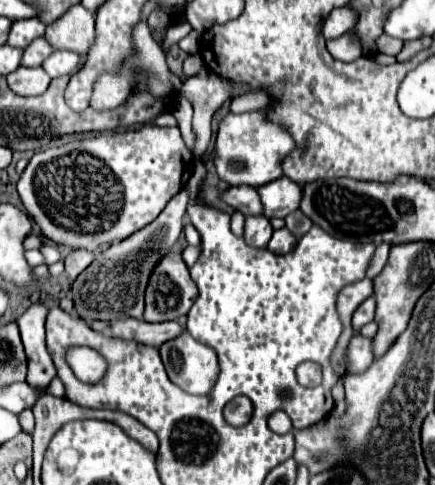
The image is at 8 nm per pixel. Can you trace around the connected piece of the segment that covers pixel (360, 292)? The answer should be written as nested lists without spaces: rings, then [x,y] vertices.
[[[364,278],[361,281],[345,286],[339,292],[339,298],[337,298],[337,310],[339,310],[341,320],[343,322],[345,320],[351,320],[353,310],[368,297],[372,296],[373,293],[373,280],[369,278]]]

